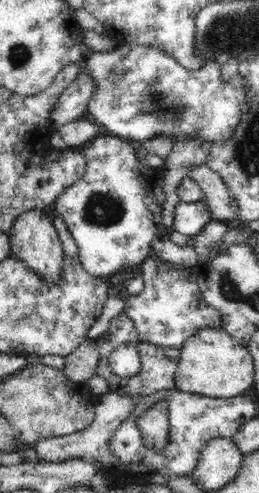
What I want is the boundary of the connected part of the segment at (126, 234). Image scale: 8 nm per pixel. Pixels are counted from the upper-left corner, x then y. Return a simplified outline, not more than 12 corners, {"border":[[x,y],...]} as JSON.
{"border":[[101,133],[56,201],[89,275],[153,256],[161,170]]}

